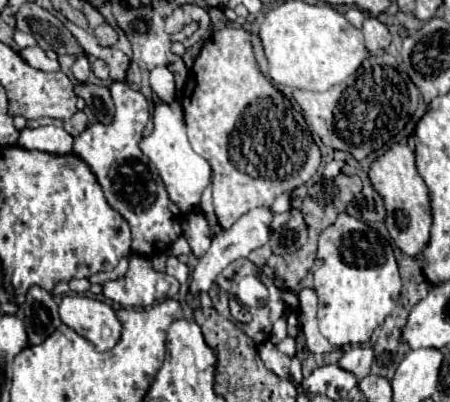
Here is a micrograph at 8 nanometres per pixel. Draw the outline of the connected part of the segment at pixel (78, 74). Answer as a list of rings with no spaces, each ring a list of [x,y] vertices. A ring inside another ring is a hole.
[[[78,57],[74,67],[72,67],[72,73],[78,81],[86,81],[88,75],[90,75],[90,65],[88,65],[88,59],[86,57]]]

